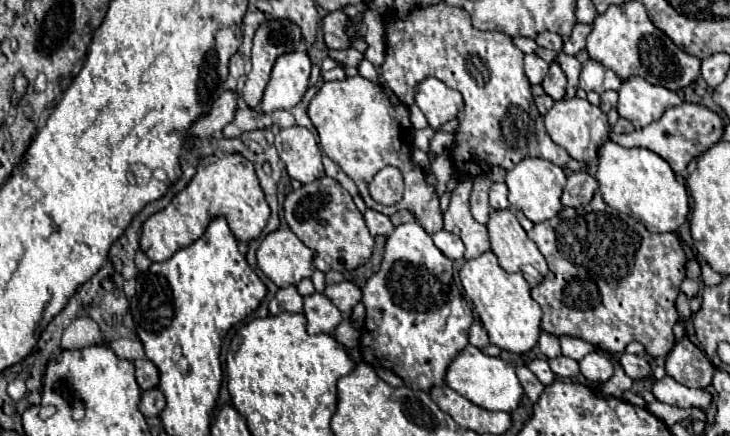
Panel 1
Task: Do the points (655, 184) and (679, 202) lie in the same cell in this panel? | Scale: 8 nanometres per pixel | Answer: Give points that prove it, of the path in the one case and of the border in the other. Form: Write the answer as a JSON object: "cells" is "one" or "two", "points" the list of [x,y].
{"cells":"one","points":[[671,186]]}

